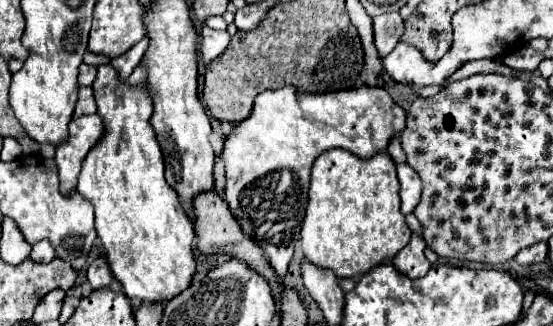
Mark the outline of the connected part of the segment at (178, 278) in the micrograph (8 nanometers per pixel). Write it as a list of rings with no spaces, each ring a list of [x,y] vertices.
[[[112,65],[98,67],[92,91],[98,105],[98,115],[106,123],[106,133],[102,141],[88,153],[88,159],[84,159],[82,173],[78,179],[78,193],[94,205],[96,231],[106,249],[108,265],[114,277],[122,283],[132,303],[138,305],[140,301],[146,303],[170,301],[192,285],[192,277],[196,273],[196,259],[192,253],[194,223],[184,213],[178,201],[178,193],[164,179],[164,159],[160,153],[160,145],[156,141],[156,133],[150,127],[152,99],[144,87],[134,89],[122,85]]]

